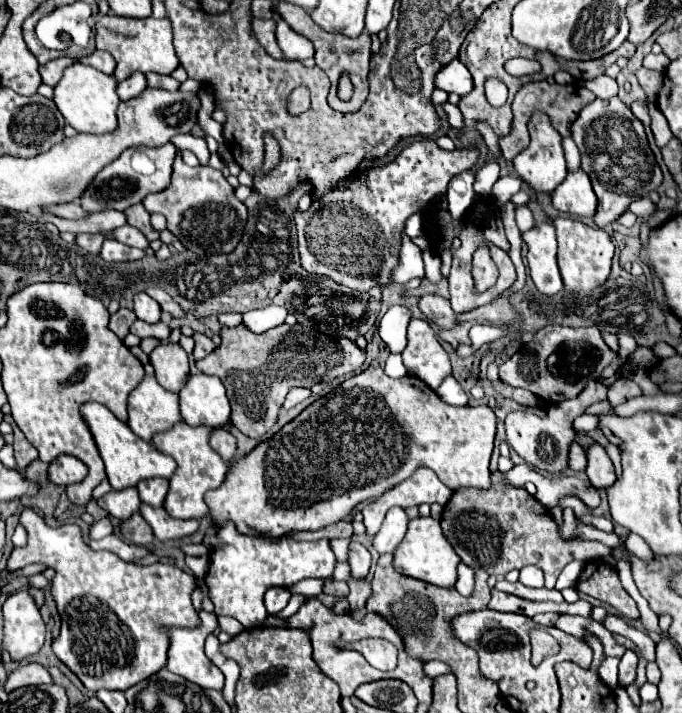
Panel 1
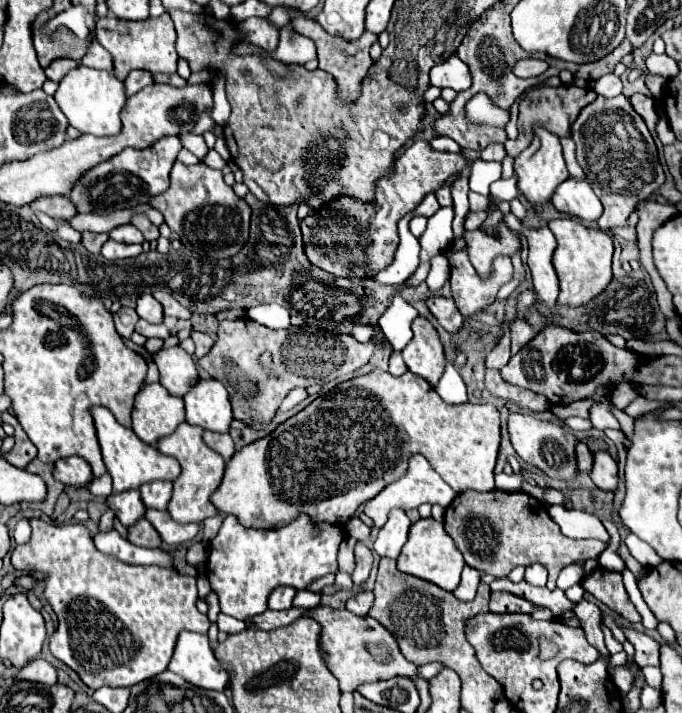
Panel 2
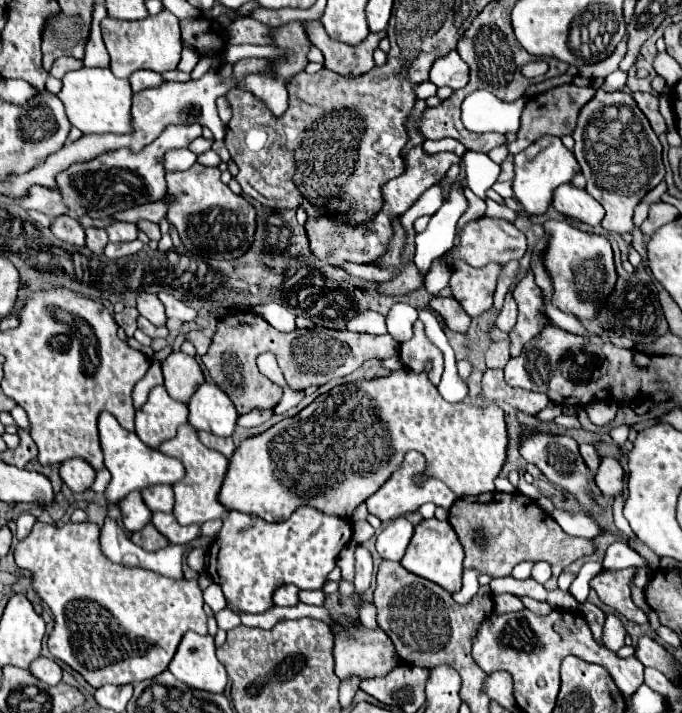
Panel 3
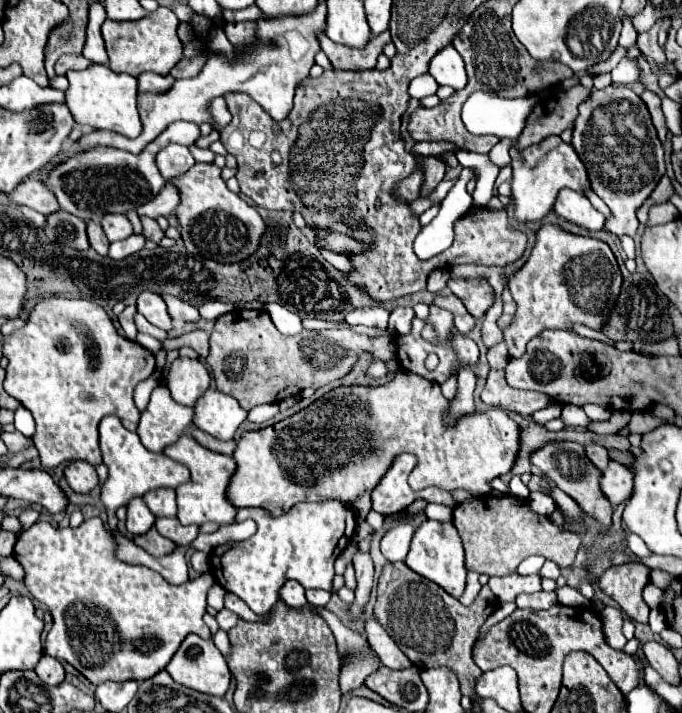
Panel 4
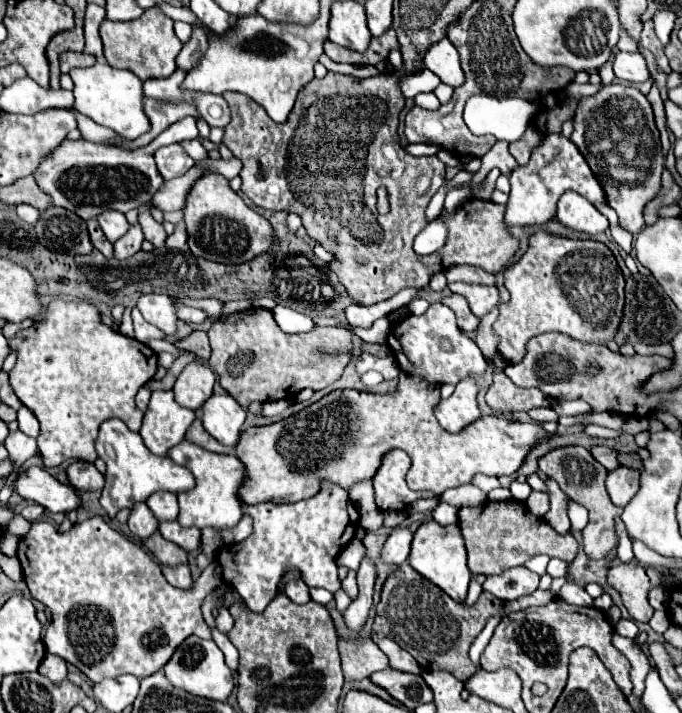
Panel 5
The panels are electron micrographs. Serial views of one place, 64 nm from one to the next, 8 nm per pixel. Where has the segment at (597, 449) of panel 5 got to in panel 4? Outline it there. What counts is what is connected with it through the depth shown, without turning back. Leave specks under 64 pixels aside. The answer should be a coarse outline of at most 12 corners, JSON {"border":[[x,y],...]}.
{"border":[[586,446],[586,456],[606,470],[610,464],[604,446]]}

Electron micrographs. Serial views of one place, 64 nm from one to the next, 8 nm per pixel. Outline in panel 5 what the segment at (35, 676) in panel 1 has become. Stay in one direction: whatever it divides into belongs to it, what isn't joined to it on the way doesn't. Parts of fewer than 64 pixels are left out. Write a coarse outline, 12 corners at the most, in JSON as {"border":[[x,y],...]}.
{"border":[[46,654],[40,674],[54,684],[66,680],[68,662],[60,656]]}

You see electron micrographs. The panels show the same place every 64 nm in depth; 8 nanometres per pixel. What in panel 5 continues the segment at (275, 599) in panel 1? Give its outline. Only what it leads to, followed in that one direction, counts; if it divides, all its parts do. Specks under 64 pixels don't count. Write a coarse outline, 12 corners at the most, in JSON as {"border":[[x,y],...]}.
{"border":[[290,580],[284,586],[296,604],[310,602],[310,588],[304,580]]}

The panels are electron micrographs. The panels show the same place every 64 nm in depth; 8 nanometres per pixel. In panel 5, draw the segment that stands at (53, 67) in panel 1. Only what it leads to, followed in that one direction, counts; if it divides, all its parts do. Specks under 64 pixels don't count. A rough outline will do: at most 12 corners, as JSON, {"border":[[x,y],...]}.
{"border":[[62,52],[62,72],[92,66],[96,58],[86,52]]}

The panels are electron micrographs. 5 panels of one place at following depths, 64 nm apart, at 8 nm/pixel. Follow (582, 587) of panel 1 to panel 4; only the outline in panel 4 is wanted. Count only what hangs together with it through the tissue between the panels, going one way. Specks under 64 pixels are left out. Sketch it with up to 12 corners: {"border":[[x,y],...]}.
{"border":[[640,562],[612,566],[600,588],[634,620],[648,622],[642,590],[650,568]]}

